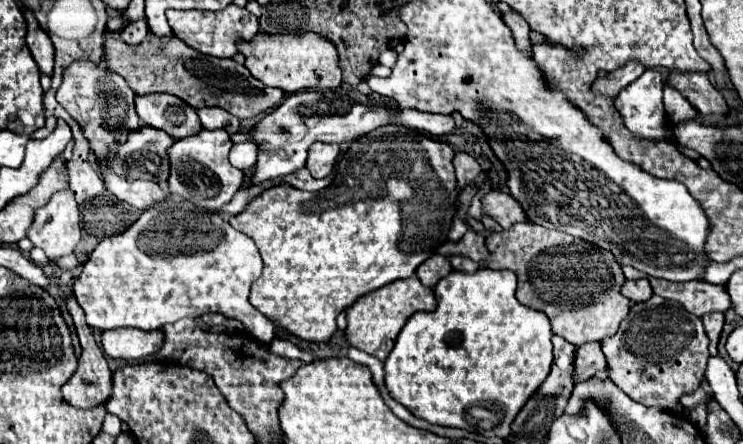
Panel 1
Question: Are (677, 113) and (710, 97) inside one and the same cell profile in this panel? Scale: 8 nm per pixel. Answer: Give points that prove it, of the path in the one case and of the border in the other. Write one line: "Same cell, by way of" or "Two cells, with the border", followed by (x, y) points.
Two cells, with the border (665, 85), (675, 88), (686, 98), (697, 110), (698, 118)

